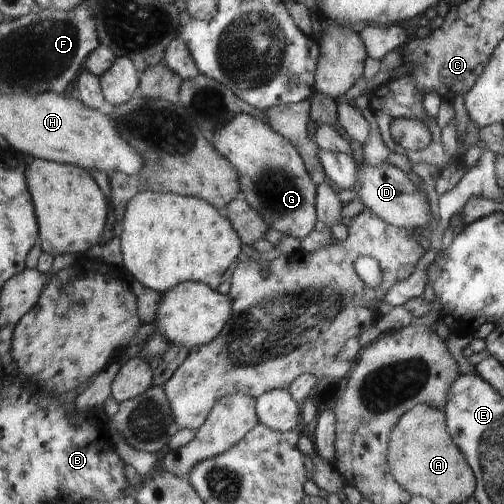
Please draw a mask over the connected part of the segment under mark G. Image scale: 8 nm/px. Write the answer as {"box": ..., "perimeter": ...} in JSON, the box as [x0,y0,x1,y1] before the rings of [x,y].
{"box":[210,113,317,241],"perimeter":[[[236,113],[216,129],[210,143],[236,168],[237,174],[240,175],[240,192],[245,194],[249,205],[262,215],[268,228],[274,228],[300,241],[314,230],[317,220],[317,185],[312,181],[300,153],[289,139],[271,128],[266,120],[260,120],[248,113]]]}

